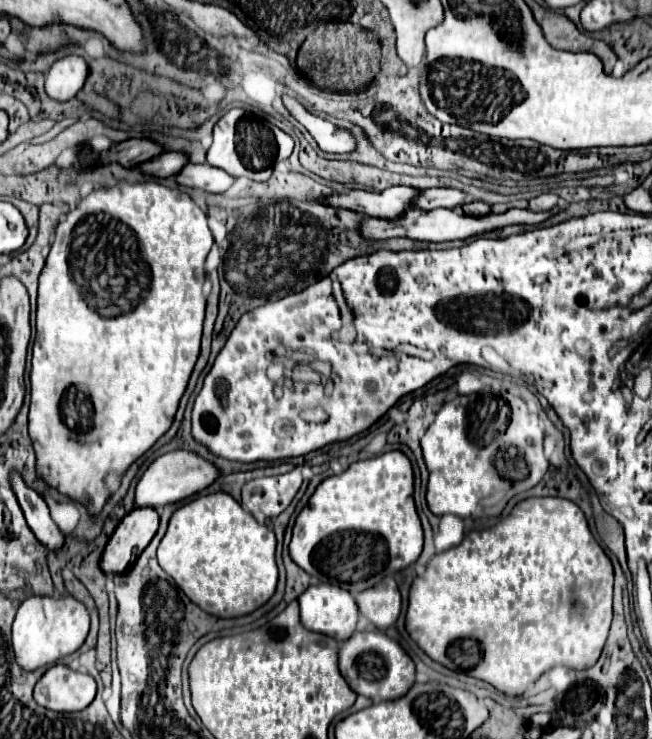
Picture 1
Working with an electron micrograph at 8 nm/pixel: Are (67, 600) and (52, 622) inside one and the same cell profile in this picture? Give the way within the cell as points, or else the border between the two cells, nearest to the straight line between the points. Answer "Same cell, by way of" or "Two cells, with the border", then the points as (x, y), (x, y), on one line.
Same cell, by way of (63, 614)

